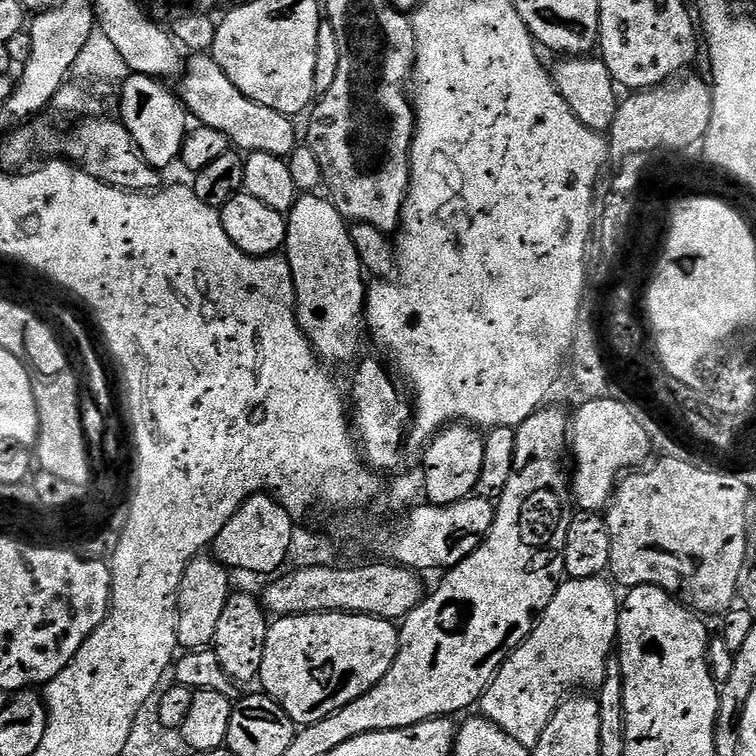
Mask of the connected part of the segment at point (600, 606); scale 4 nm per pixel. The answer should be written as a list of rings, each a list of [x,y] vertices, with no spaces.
[[[598,576],[585,580],[565,579],[554,594],[550,606],[546,606],[546,610],[532,627],[532,633],[508,655],[506,662],[498,669],[490,686],[480,697],[479,711],[502,730],[506,730],[506,734],[510,734],[510,738],[514,738],[518,743],[535,746],[540,741],[542,730],[546,730],[550,718],[565,697],[575,689],[572,688],[575,684],[599,686],[604,683],[604,675],[608,672],[618,644],[616,631],[622,603],[621,597],[616,597],[617,589],[606,581],[607,579]]]

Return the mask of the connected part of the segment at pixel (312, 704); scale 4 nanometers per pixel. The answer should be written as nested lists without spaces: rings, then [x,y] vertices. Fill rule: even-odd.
[[[305,612],[303,616],[282,616],[269,623],[258,684],[264,687],[261,689],[270,699],[280,703],[296,725],[313,724],[370,691],[396,661],[399,645],[397,625],[377,616],[358,616],[354,612]]]

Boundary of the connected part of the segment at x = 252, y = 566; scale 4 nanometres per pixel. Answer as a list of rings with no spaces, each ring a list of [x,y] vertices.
[[[256,492],[250,498],[246,498],[246,502],[242,502],[234,518],[230,518],[226,526],[222,526],[222,530],[210,545],[210,552],[219,564],[223,564],[229,570],[254,570],[258,574],[271,577],[288,564],[293,527],[294,517],[273,496],[267,492]]]

